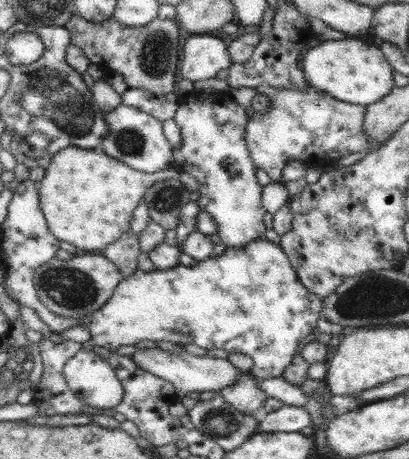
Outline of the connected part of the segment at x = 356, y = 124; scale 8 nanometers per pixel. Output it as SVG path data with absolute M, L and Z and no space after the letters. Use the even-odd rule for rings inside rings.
M262 84L254 89L256 92L266 95L266 98L270 100L270 107L266 112L254 111L252 116L248 117L245 141L254 166L264 170L272 182L284 183L283 168L294 160L304 163L306 168L328 166L330 162L340 160L348 154L354 152L363 154L382 145L382 142L374 142L364 134L362 123L364 123L364 115L366 115L366 106L342 102L312 86L308 86L306 90L288 90L288 88L272 88L272 86Z

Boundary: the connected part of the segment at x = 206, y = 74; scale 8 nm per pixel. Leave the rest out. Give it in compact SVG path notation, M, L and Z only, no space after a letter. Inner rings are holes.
M215 33L192 35L186 40L184 50L182 50L182 61L179 70L180 79L188 78L188 80L195 82L216 77L219 70L231 66L230 60L226 44Z

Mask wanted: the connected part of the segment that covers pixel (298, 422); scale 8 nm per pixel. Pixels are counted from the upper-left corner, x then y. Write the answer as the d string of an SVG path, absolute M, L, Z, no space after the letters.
M286 405L270 413L263 412L259 418L258 433L301 433L303 428L314 426L307 410Z

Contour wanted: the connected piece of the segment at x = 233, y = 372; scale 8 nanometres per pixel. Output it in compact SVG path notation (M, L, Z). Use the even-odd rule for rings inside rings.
M156 348L138 349L131 356L132 361L136 366L140 366L142 370L154 374L172 383L178 398L188 395L188 392L210 392L219 393L226 386L234 383L242 370L234 366L228 359L215 358L208 355L195 356L187 351L172 353L166 350Z

